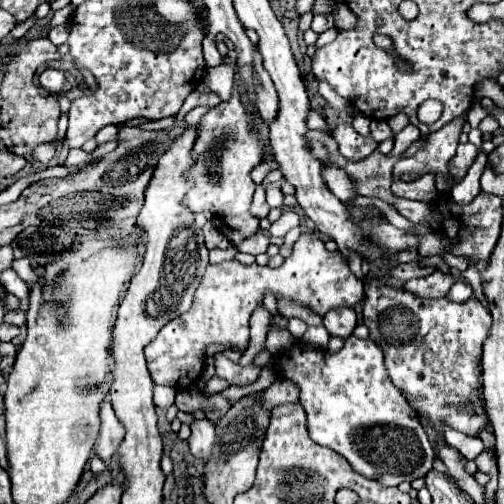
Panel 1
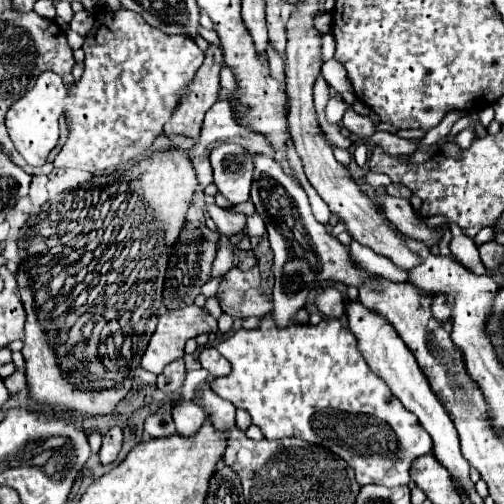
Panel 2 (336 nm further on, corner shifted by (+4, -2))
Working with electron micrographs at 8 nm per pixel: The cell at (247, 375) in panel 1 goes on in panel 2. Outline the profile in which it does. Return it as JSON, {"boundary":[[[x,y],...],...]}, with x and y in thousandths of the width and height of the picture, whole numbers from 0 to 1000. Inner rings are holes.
{"boundary":[[[425,688],[401,692],[401,700],[397,700],[397,724],[405,732],[413,732],[413,740],[425,744],[425,748],[440,748],[440,744],[456,740],[456,720]]]}

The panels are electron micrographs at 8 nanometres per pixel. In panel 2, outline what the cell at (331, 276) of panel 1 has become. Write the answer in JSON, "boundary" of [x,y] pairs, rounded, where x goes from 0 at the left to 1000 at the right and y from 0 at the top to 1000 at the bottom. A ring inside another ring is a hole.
{"boundary":[[[377,605],[377,609],[361,609],[353,617],[333,617],[325,625],[313,629],[313,653],[310,661],[302,665],[298,681],[294,681],[294,692],[282,708],[282,728],[290,736],[302,736],[302,740],[321,740],[325,728],[349,712],[357,712],[365,704],[365,685],[373,673],[381,669],[393,669],[401,661],[429,661],[433,657],[433,645],[429,645],[429,633],[417,629],[409,621],[409,613],[397,613],[389,605]]]}

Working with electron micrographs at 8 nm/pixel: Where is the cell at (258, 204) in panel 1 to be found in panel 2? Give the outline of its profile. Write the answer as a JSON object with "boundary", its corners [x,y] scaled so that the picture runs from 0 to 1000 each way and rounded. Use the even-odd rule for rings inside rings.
{"boundary":[[[413,407],[413,427],[417,427],[417,435],[429,442],[433,458],[437,458],[440,466],[452,466],[452,470],[456,470],[456,466],[468,466],[468,462],[480,458],[484,446],[488,446],[488,427],[437,415],[433,407]]]}

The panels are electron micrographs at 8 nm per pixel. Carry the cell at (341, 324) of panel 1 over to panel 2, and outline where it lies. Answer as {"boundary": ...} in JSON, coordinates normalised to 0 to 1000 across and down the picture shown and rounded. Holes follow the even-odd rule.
{"boundary":[[[651,569],[651,573],[643,573],[631,589],[627,589],[627,609],[631,609],[631,617],[643,625],[643,629],[679,629],[683,625],[683,609],[687,609],[687,601],[683,601],[683,589],[679,589],[679,581],[671,577],[671,573],[663,573],[663,569]]]}

